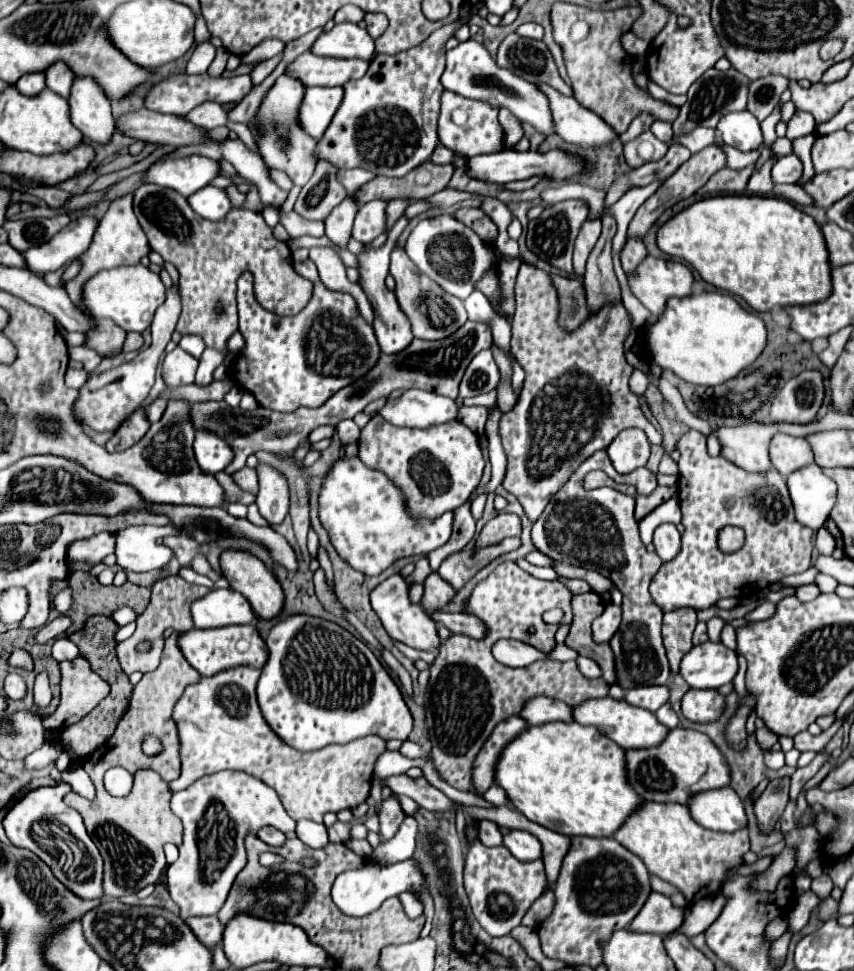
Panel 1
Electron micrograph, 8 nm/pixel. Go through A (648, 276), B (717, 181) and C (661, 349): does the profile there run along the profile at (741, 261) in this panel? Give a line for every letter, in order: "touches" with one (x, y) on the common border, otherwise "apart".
A: touches (676, 259)
B: touches (723, 194)
C: touches (726, 292)

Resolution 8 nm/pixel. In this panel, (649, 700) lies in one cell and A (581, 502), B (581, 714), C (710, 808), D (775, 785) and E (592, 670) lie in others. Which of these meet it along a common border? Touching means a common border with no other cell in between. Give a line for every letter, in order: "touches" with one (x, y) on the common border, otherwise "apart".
A: touches (645, 685)
B: touches (637, 706)
C: apart
D: apart
E: apart

